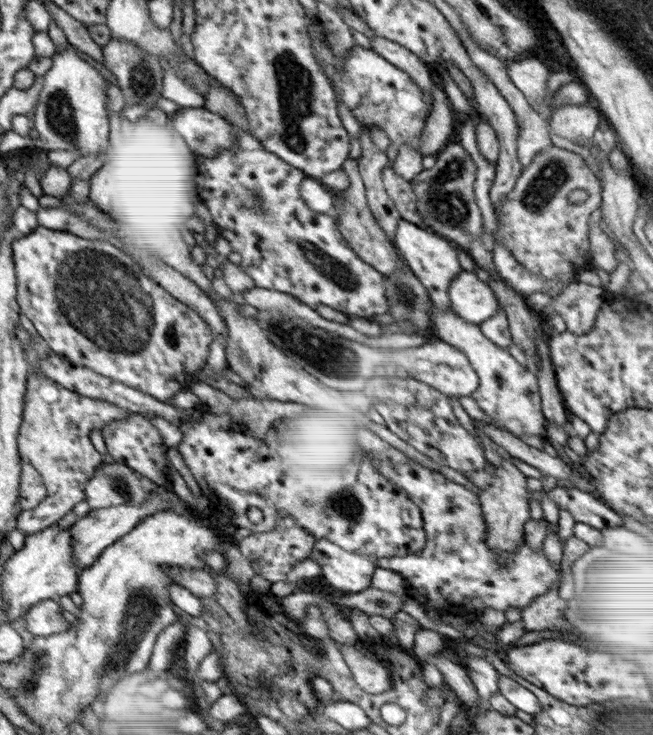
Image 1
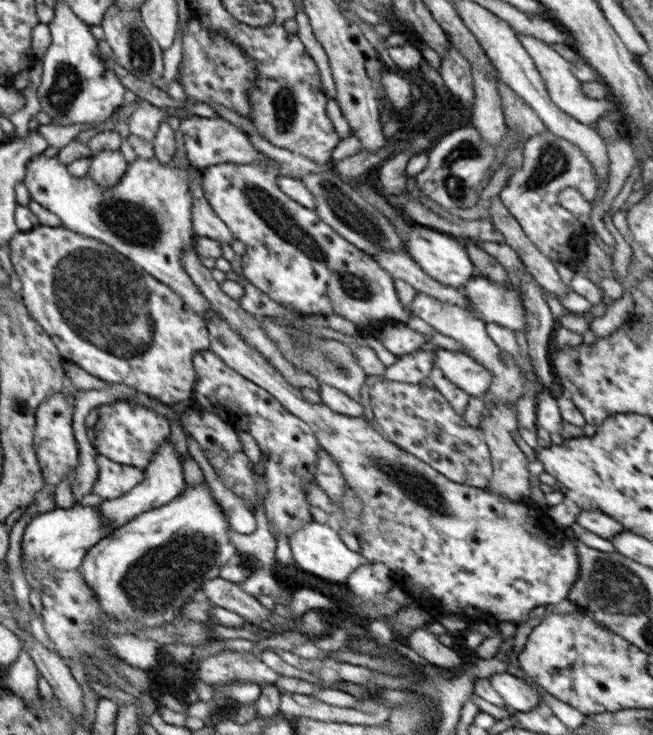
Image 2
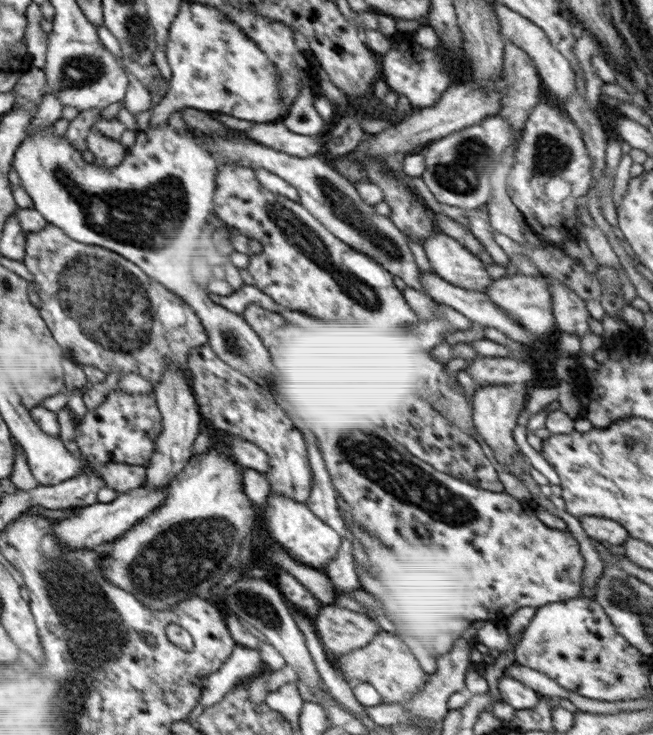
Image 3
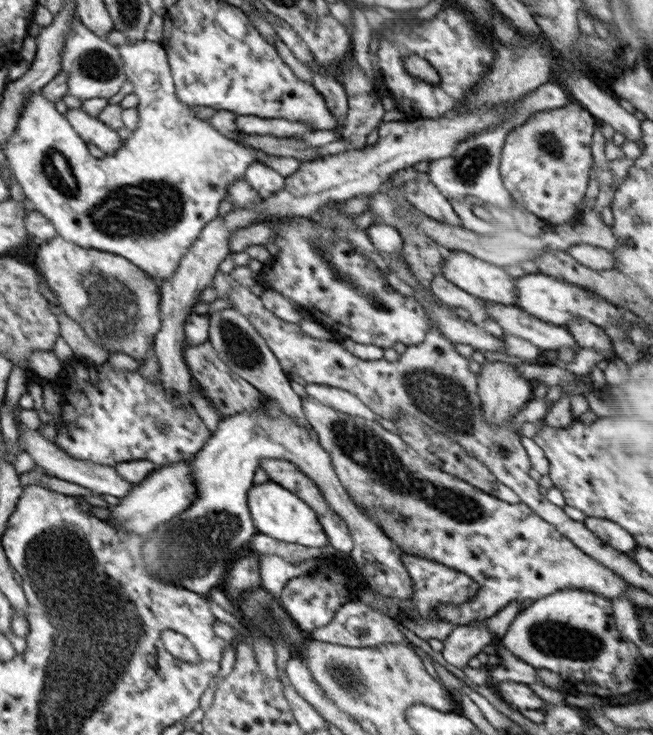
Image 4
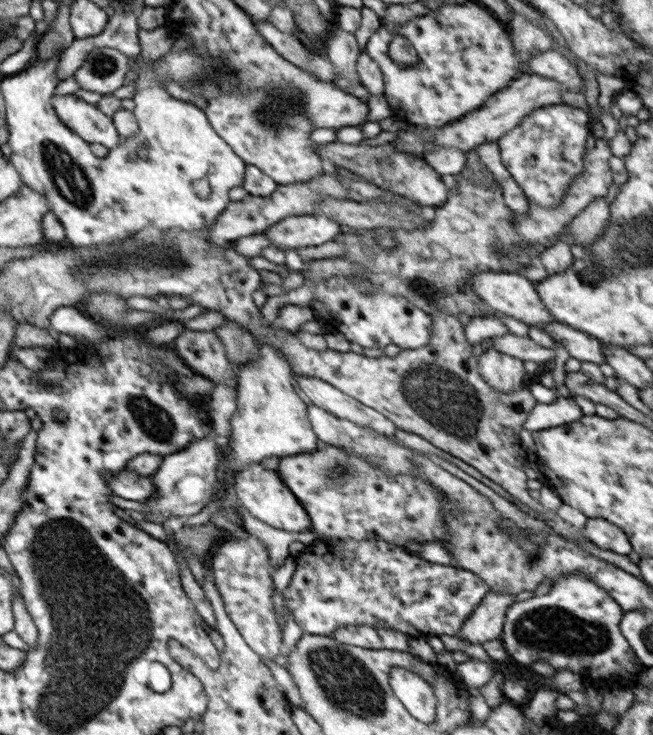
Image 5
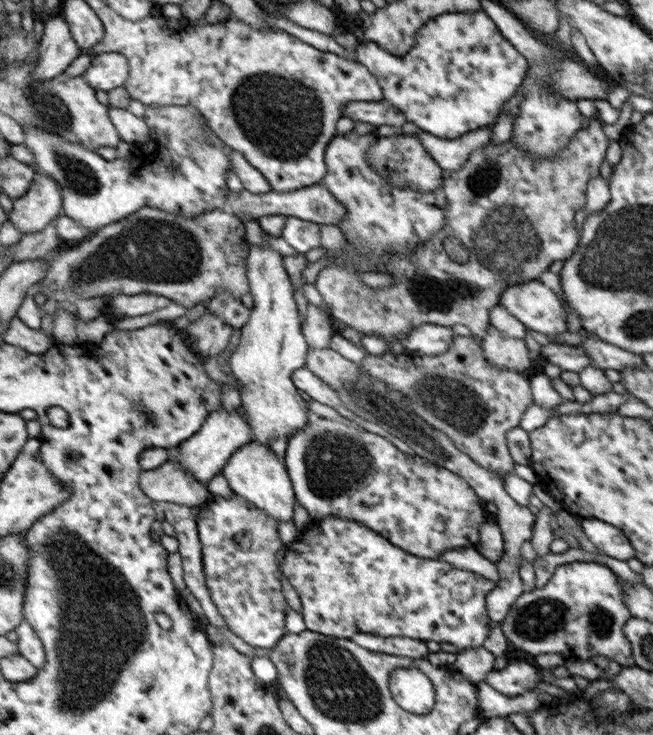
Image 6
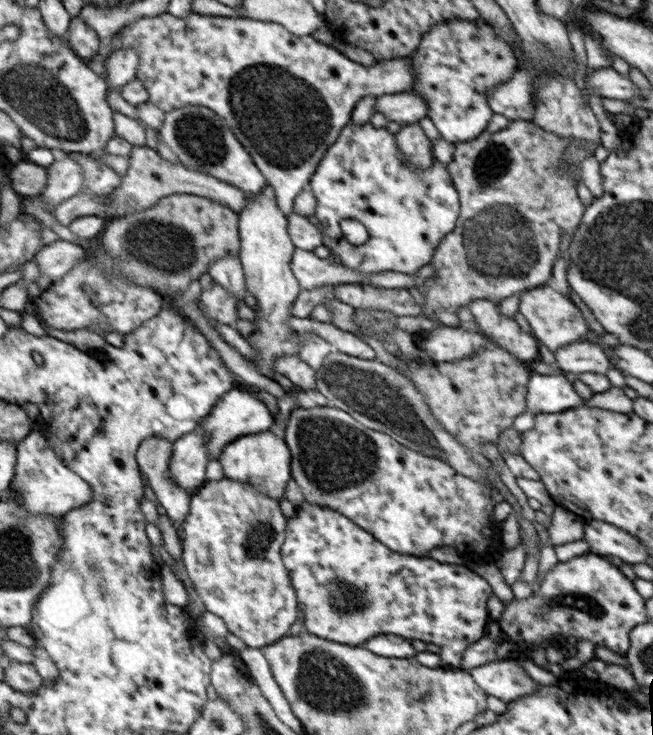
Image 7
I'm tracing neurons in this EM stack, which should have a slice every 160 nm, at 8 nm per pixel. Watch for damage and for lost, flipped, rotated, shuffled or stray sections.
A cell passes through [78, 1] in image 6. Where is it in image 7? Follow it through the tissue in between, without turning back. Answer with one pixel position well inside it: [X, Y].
[85, 42]

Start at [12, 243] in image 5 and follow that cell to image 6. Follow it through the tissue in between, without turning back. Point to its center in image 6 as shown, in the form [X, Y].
[33, 212]

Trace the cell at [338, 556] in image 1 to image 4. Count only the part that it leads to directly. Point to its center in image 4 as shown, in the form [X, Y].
[278, 513]

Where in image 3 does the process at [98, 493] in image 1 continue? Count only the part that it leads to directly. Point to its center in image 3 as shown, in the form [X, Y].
[119, 477]

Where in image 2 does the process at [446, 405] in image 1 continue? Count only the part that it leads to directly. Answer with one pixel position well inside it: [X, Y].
[420, 420]

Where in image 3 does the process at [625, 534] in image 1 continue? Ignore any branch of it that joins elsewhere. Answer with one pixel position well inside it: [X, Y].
[651, 558]

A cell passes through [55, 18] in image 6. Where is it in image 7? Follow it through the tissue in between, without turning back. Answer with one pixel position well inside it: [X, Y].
[55, 16]

